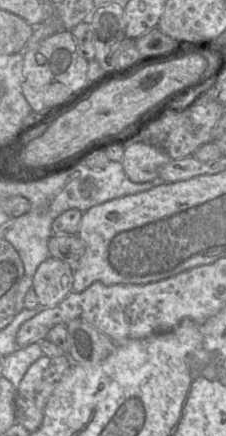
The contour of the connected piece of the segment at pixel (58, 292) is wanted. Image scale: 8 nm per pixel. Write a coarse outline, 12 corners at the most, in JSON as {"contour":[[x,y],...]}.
{"contour":[[49,256],[32,276],[39,306],[73,291],[73,270]]}

